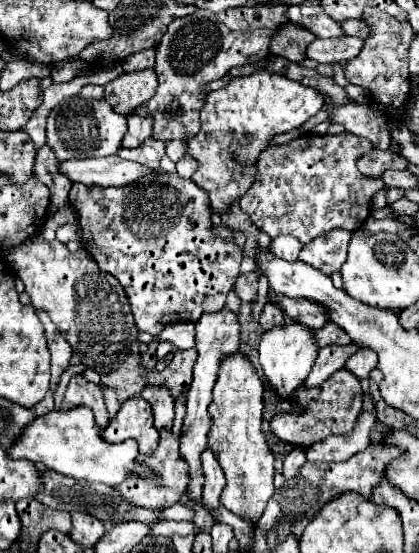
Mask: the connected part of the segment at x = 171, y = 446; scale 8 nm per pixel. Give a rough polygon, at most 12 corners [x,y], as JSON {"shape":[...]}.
{"shape":[[161,431],[145,455],[157,481],[129,477],[119,485],[127,501],[161,509],[179,501],[189,467],[179,453],[181,435]]}

